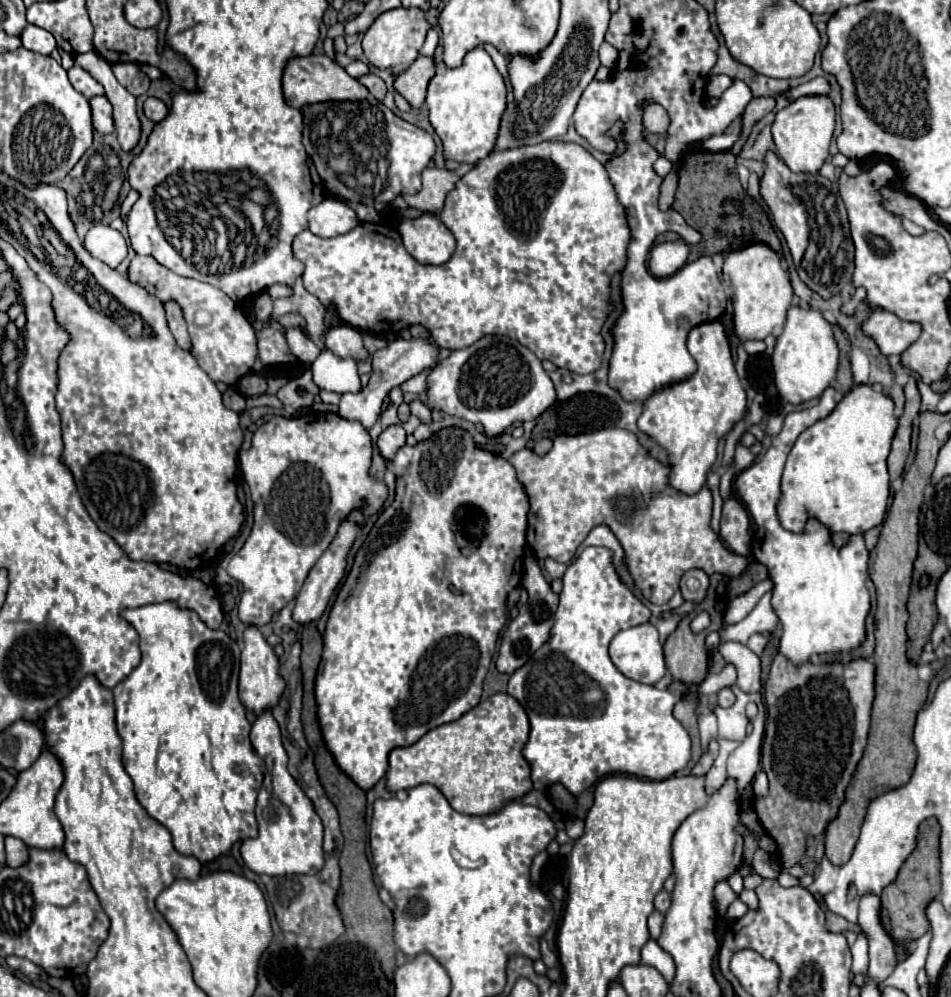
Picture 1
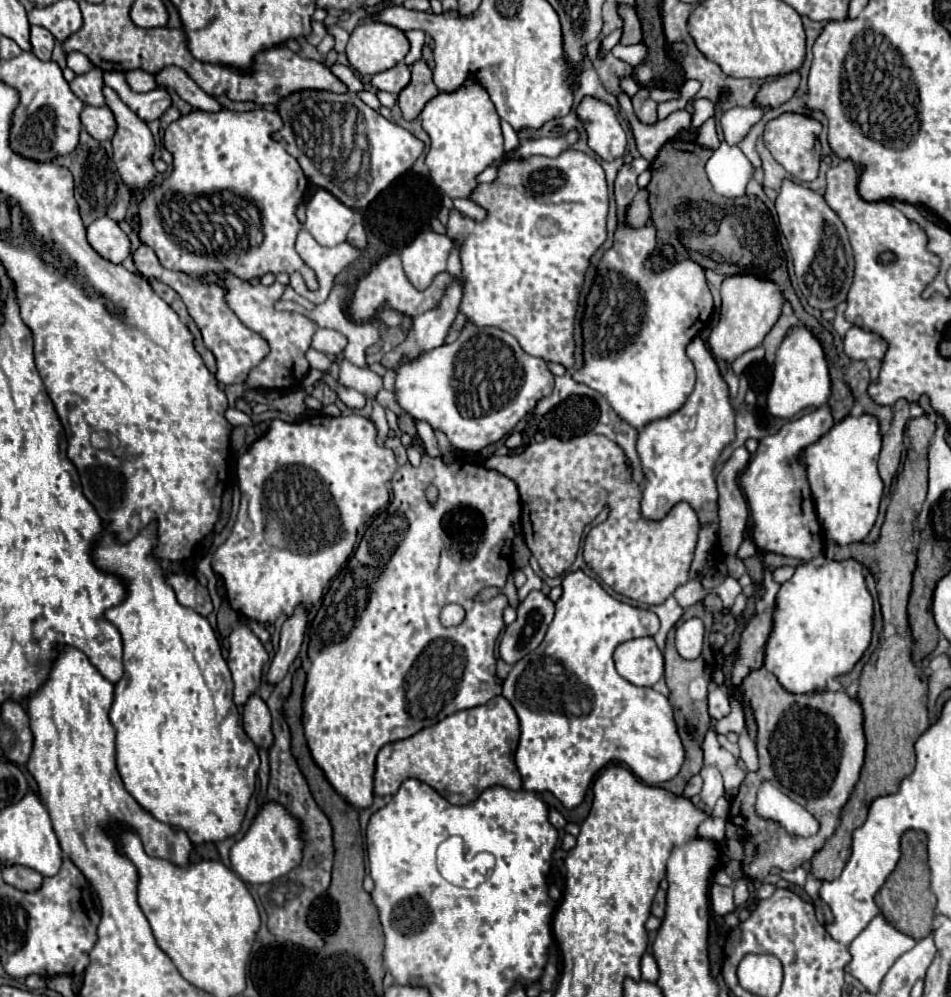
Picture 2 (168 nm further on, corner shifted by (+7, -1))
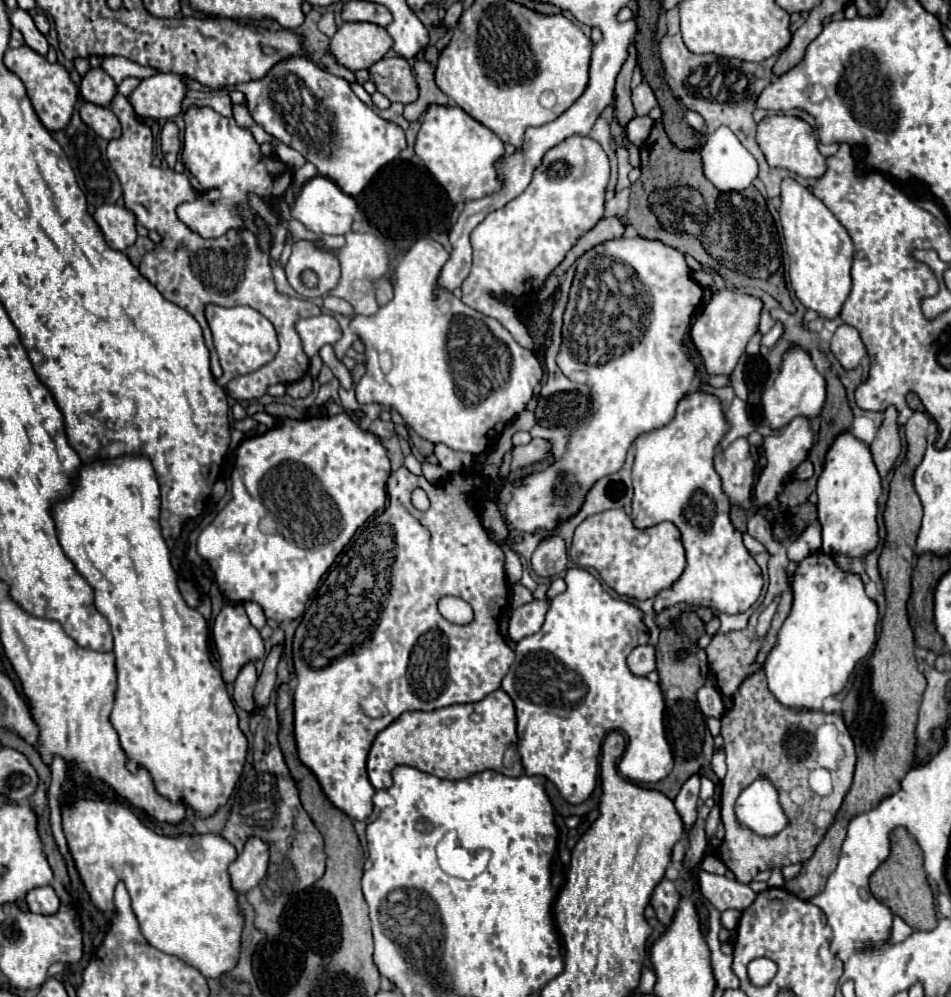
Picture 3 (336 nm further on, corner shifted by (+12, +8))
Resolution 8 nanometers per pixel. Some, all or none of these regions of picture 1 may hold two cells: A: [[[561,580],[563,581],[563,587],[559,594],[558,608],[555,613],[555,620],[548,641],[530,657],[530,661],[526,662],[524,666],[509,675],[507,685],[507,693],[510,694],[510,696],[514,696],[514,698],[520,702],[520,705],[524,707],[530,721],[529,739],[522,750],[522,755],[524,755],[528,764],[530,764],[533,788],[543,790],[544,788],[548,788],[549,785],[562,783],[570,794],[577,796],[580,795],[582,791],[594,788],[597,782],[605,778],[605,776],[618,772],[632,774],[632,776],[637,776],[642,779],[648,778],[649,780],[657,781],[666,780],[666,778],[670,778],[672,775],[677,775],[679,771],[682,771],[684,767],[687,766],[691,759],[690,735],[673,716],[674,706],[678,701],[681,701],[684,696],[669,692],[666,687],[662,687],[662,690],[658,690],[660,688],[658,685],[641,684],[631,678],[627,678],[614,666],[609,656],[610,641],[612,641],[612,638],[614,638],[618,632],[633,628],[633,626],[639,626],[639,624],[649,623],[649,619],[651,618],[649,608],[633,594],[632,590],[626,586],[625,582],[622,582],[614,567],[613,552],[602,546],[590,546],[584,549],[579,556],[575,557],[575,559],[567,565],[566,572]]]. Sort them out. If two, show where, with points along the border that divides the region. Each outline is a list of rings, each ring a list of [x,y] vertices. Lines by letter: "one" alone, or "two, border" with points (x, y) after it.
A: one

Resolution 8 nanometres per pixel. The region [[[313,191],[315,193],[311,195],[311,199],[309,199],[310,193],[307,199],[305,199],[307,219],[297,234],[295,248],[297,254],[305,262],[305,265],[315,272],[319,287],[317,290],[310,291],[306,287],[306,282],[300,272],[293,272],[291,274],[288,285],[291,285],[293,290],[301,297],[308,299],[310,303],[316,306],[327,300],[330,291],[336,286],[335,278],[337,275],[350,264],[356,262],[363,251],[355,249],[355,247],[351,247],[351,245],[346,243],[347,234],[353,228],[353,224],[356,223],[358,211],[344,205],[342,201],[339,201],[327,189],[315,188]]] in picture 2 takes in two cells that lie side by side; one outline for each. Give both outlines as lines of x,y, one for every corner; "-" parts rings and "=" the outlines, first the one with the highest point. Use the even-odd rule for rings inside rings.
315,188
313,191
315,193
311,195
311,199
309,199
310,193
305,199
307,219
303,227
306,231
309,231
319,245
324,245
324,247
334,247
339,245
339,243
346,242
347,234
353,228
353,224
356,223
358,211
344,205
335,195
329,193
327,189
=
304,227
300,228
297,234
295,248
305,265
315,272
319,287
317,290
310,291
300,272
291,274
288,285
291,285
296,293
304,299
308,299
315,306
327,300
330,291
336,286
337,275
356,262
363,252
351,247
346,242
339,243
334,247
319,245

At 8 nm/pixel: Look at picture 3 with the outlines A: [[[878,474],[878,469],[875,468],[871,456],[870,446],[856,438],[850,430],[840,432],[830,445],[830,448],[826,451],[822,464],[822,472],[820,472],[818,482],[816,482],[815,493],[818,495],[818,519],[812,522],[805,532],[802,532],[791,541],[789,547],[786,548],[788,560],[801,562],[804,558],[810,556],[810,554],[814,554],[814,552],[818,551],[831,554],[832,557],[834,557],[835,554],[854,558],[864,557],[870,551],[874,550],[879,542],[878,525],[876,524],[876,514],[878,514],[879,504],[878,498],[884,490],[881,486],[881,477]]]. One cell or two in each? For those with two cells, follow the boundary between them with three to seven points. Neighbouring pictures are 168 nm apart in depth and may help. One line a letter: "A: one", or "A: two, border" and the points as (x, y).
A: two, border (818, 520), (820, 535), (821, 550)

